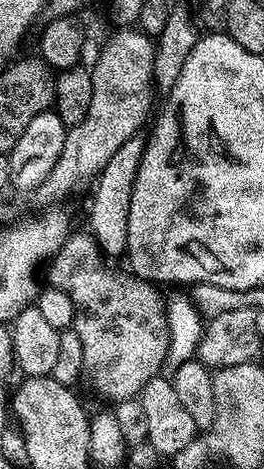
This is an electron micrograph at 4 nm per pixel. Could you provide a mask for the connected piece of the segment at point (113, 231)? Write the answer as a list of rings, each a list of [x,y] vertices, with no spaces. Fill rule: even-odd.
[[[143,135],[131,136],[121,148],[114,150],[110,162],[106,162],[106,166],[94,180],[96,189],[92,192],[92,205],[88,208],[87,227],[105,255],[110,258],[123,257],[128,246],[126,234],[130,194],[134,186],[134,178],[138,174],[138,166],[142,162],[145,143]]]

